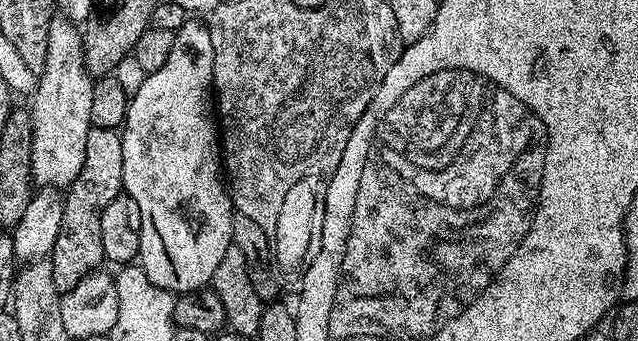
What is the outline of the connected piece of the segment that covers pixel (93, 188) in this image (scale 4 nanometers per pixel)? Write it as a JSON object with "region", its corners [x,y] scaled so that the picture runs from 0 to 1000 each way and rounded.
{"region":[[[143,370],[132,425],[132,484],[102,563],[92,692],[75,751],[82,777],[82,824],[88,824],[91,856],[110,853],[133,806],[161,780],[166,745],[163,707],[157,701],[157,636],[169,589],[193,569],[193,507],[194,437],[190,393],[180,378]]]}

